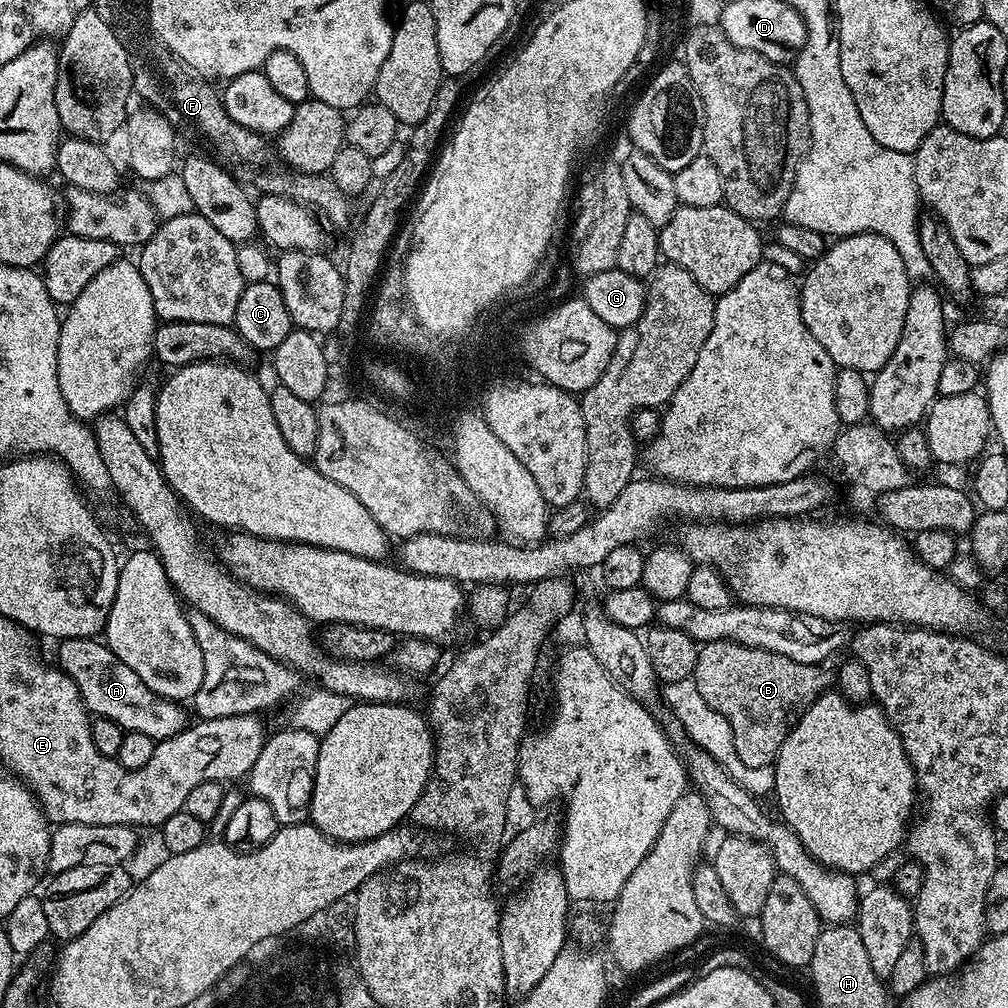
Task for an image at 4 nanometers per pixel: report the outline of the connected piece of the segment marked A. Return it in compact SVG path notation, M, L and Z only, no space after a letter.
M96 638L86 640L66 640L59 645L59 667L78 686L82 702L93 717L110 719L124 729L125 733L141 731L155 742L170 738L187 728L190 717L184 713L185 705L175 700L167 700L156 694L134 674L134 670L120 661L104 642Z

